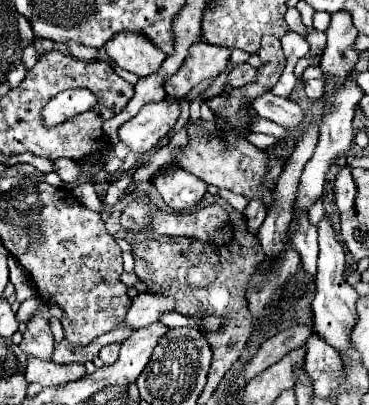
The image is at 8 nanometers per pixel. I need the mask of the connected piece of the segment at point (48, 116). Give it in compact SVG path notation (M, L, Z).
M86 88L63 90L55 98L51 98L49 104L43 108L43 120L47 126L57 126L59 122L73 118L75 114L91 110L91 106L95 106L95 94L91 94L91 90Z

